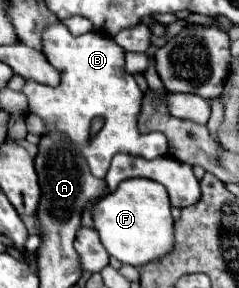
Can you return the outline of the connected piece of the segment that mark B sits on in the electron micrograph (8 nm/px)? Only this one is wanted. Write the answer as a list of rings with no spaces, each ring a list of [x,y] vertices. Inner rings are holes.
[[[56,23],[56,25],[46,27],[46,31],[42,35],[42,43],[44,43],[42,53],[58,69],[62,81],[60,81],[58,87],[48,87],[48,85],[36,83],[36,81],[26,81],[24,93],[28,95],[28,101],[30,101],[30,113],[44,119],[46,131],[58,129],[58,131],[66,133],[74,143],[78,143],[84,157],[86,157],[86,161],[88,161],[88,165],[90,165],[90,171],[96,177],[106,175],[112,157],[118,155],[118,153],[136,155],[136,157],[144,157],[144,159],[156,159],[156,157],[166,155],[168,145],[166,145],[166,137],[162,137],[162,133],[142,135],[138,131],[138,117],[140,117],[140,109],[142,109],[142,91],[136,85],[134,77],[130,73],[126,73],[126,69],[124,69],[124,49],[120,45],[114,45],[112,37],[106,37],[102,33],[96,33],[96,31],[74,37],[64,27],[64,23]],[[96,117],[102,117],[104,123],[102,123],[102,129],[90,139],[90,127],[92,127],[92,121]]]

